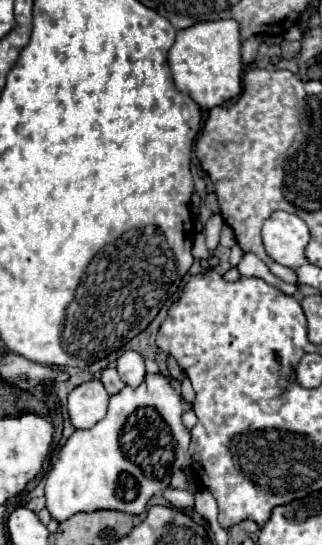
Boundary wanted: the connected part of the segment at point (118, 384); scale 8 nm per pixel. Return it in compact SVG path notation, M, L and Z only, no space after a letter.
M104 368L104 370L102 370L100 380L102 380L104 388L106 388L110 394L112 394L112 392L118 392L118 390L124 386L124 382L120 380L120 376L118 376L116 368Z

